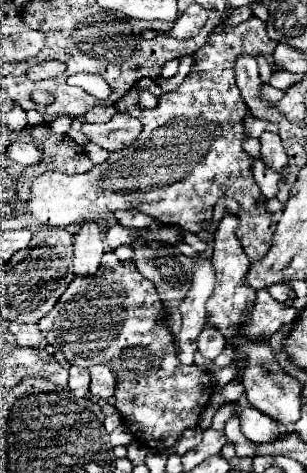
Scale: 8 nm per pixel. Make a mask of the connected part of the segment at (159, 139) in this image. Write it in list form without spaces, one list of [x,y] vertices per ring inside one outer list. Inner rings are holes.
[[[249,17],[239,27],[227,31],[221,25],[215,27],[209,41],[195,51],[191,73],[177,89],[163,93],[153,111],[141,109],[135,89],[114,105],[118,111],[129,111],[143,123],[143,135],[133,145],[111,153],[107,161],[81,175],[59,171],[37,175],[31,185],[31,199],[25,201],[25,213],[49,227],[69,227],[107,211],[141,211],[163,225],[197,233],[205,229],[205,221],[211,221],[217,199],[229,195],[241,205],[237,237],[245,253],[251,261],[263,257],[271,245],[275,221],[265,211],[267,199],[253,179],[251,157],[241,147],[245,137],[241,121],[247,105],[235,85],[233,63],[241,53],[263,53],[273,65],[271,53],[275,47],[277,43],[267,37],[263,21],[257,17]]]

